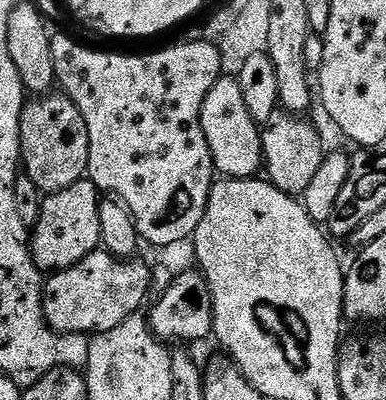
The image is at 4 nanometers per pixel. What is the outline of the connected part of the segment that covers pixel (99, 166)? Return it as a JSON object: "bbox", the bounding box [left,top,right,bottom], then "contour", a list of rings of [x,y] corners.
{"bbox":[50,34,220,247],"contour":[[[55,34],[50,43],[50,55],[54,55],[54,75],[56,85],[61,89],[63,96],[69,97],[78,107],[82,119],[86,123],[86,131],[90,139],[88,148],[88,171],[87,180],[92,181],[101,194],[111,195],[120,204],[125,205],[131,211],[133,219],[136,220],[136,230],[140,232],[141,238],[148,241],[153,247],[161,247],[178,240],[191,238],[196,232],[198,223],[202,223],[202,215],[206,211],[208,196],[214,184],[214,166],[210,147],[206,143],[206,135],[202,131],[202,103],[206,103],[206,95],[210,93],[210,87],[220,78],[220,52],[217,46],[210,41],[185,40],[185,45],[172,45],[169,49],[160,49],[157,53],[140,53],[137,57],[131,57],[128,53],[103,53],[100,49],[87,49],[80,41],[75,41],[66,34]]]}

